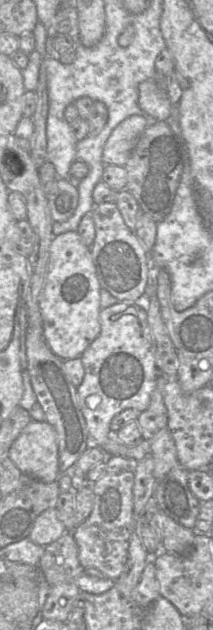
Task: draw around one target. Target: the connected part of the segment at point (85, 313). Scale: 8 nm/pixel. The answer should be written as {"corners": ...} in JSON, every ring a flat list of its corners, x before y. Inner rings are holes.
{"corners":[[76,231,57,235,51,242,47,275,39,295,39,308,43,319,44,338,52,352,63,360,80,358,101,331,99,314,100,291,96,268,90,247,86,246]]}

